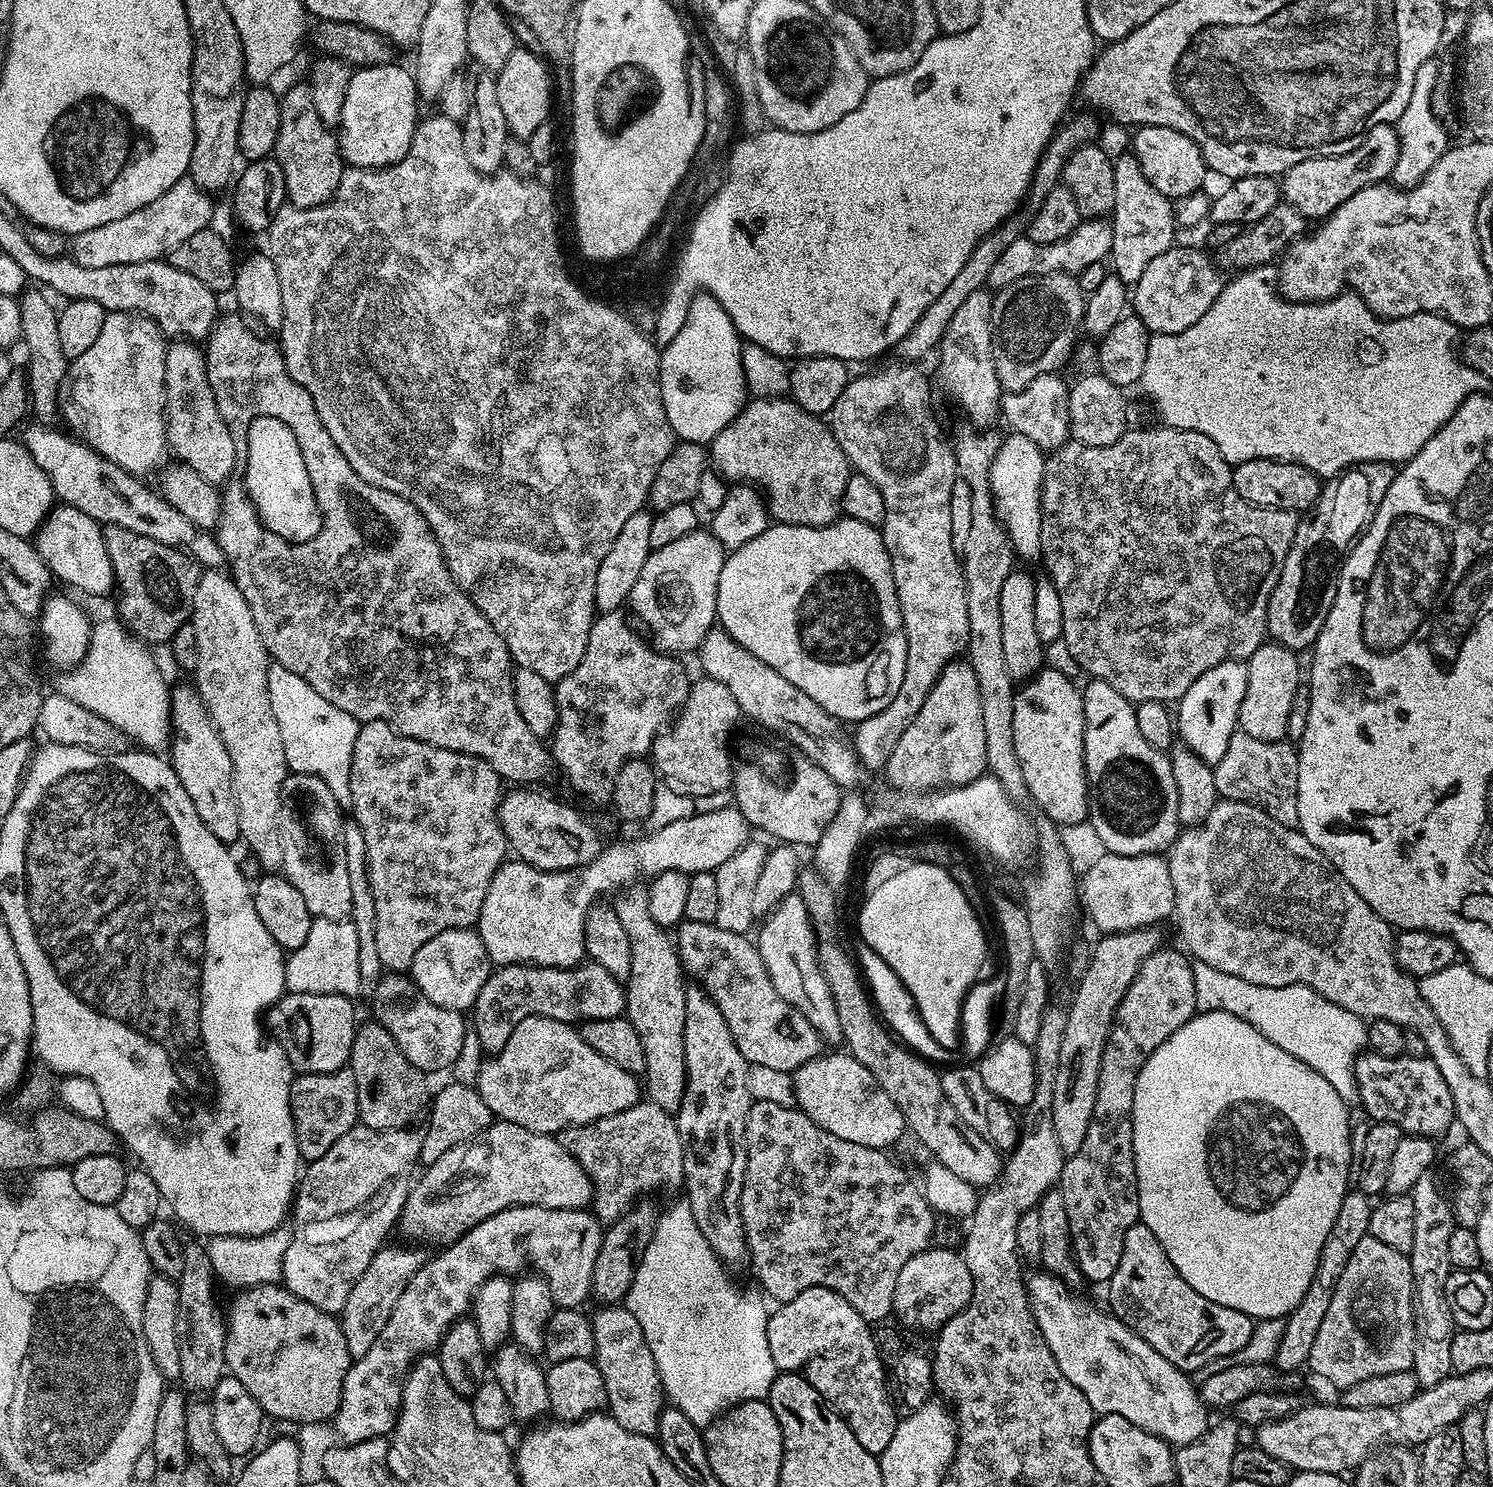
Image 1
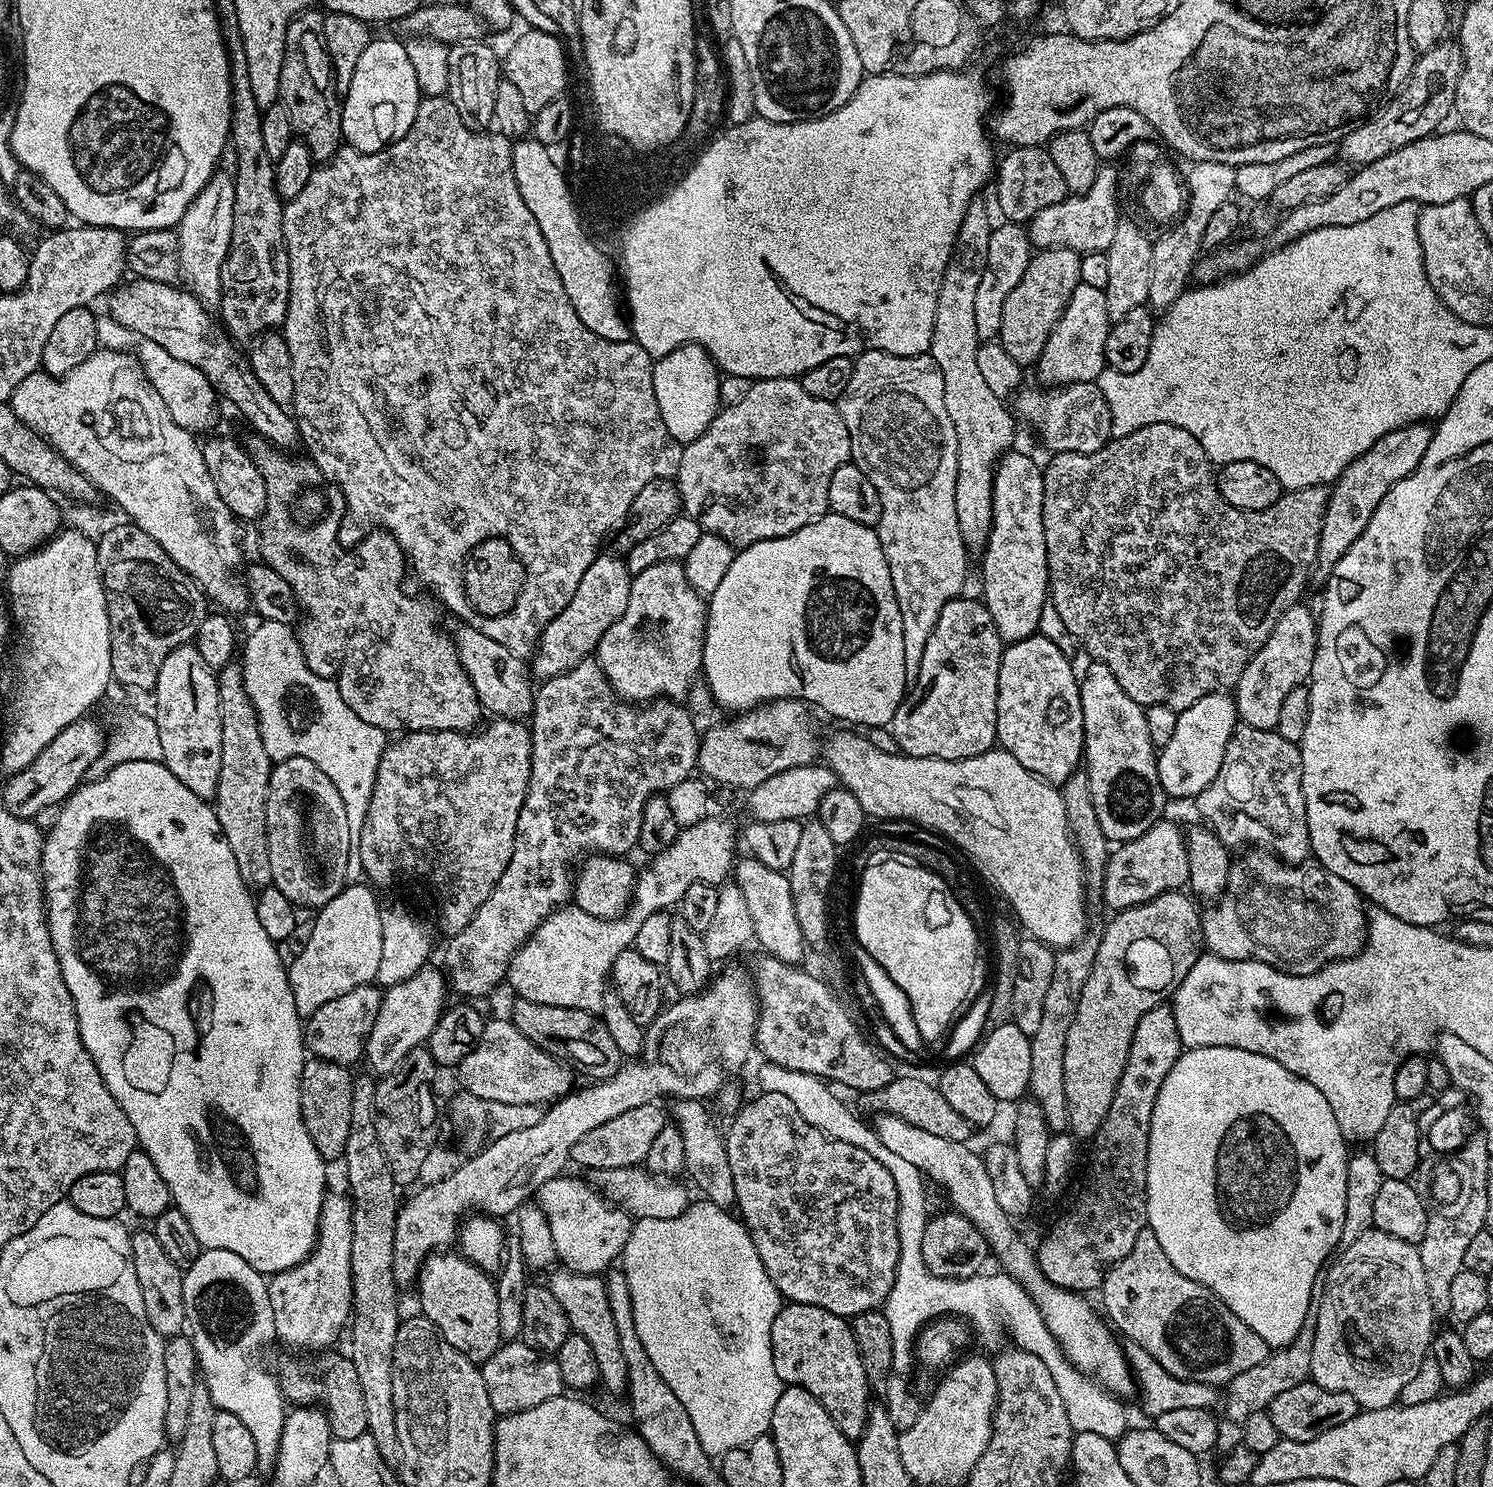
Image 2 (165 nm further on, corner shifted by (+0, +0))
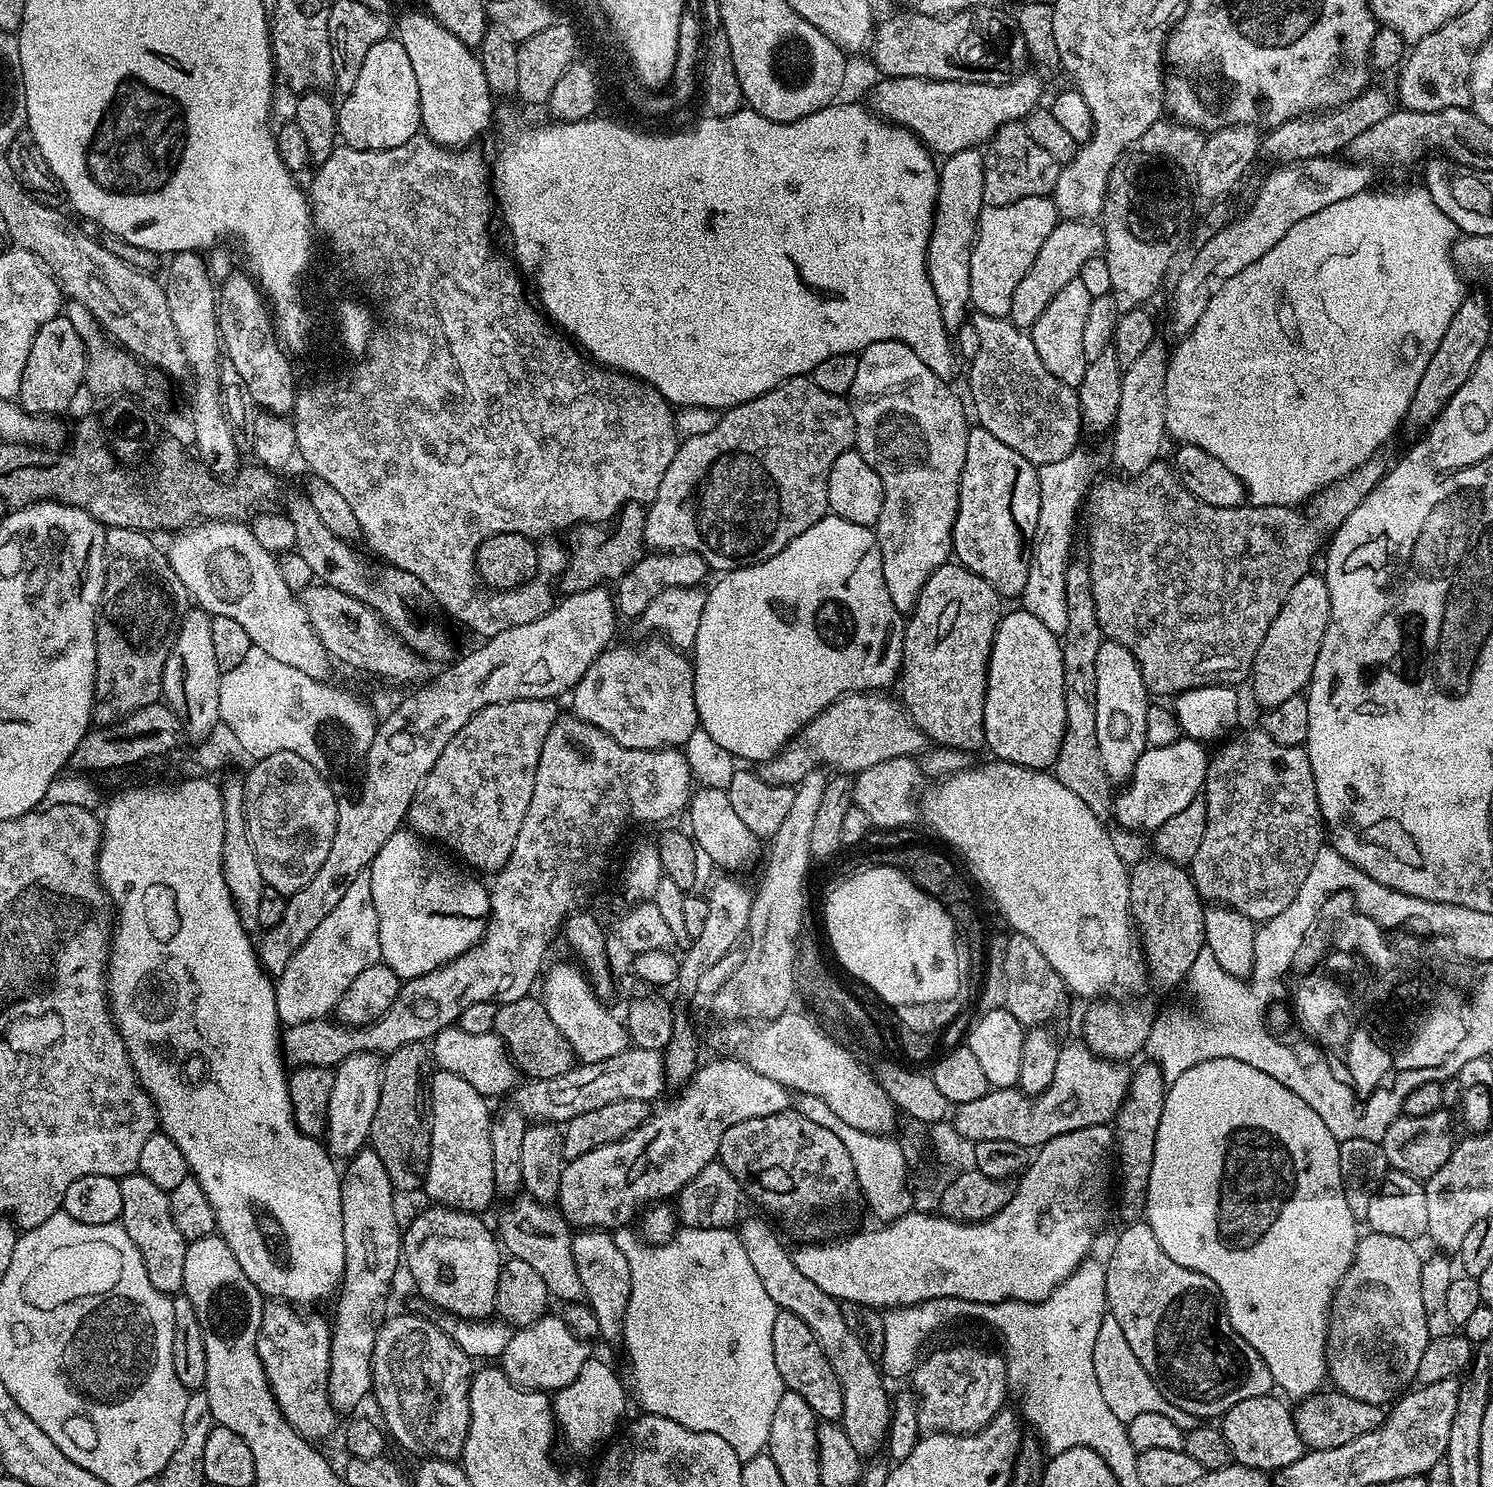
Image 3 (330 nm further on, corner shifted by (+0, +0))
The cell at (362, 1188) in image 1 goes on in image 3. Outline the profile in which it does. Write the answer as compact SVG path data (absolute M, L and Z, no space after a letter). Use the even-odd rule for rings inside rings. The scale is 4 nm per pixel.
M288 1302L265 1303L256 1349L258 1350L258 1358L264 1367L268 1384L272 1388L272 1396L275 1397L280 1413L284 1415L288 1425L302 1439L309 1442L321 1442L320 1440L326 1439L335 1430L336 1419L338 1419L338 1413L328 1397L332 1329L329 1321L324 1321L322 1317L303 1316L300 1312L303 1311L297 1310Z

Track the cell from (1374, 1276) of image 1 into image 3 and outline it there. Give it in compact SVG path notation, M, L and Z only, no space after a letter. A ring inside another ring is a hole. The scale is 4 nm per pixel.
M1374 1231L1367 1235L1357 1239L1350 1270L1346 1270L1332 1295L1326 1349L1328 1376L1336 1383L1333 1385L1350 1398L1388 1406L1401 1395L1405 1386L1416 1380L1418 1361L1430 1339L1426 1330L1426 1309L1422 1306L1422 1252L1411 1240L1390 1238L1390 1234Z

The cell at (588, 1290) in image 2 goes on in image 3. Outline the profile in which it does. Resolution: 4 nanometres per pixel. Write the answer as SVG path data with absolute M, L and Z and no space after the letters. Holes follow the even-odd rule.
M527 1194L509 1204L512 1205L501 1214L498 1227L498 1239L503 1251L513 1260L527 1262L541 1276L542 1282L546 1282L549 1297L556 1299L557 1296L560 1302L584 1300L582 1278L578 1278L578 1266L574 1266L573 1233L558 1215L557 1209L540 1204Z

